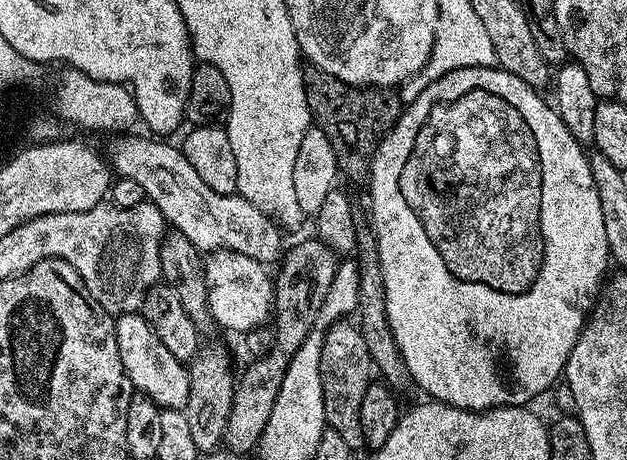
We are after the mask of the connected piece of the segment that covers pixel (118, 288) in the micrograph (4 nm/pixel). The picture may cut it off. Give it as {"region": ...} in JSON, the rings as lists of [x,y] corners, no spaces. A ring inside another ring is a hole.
{"region":[[[107,200],[100,206],[88,205],[85,211],[46,214],[43,218],[45,248],[39,248],[39,262],[46,258],[60,258],[73,264],[95,298],[108,300],[107,298],[131,298],[134,294],[143,296],[156,283],[157,211],[152,201],[143,202],[138,209],[123,209],[115,206],[114,201]]]}

